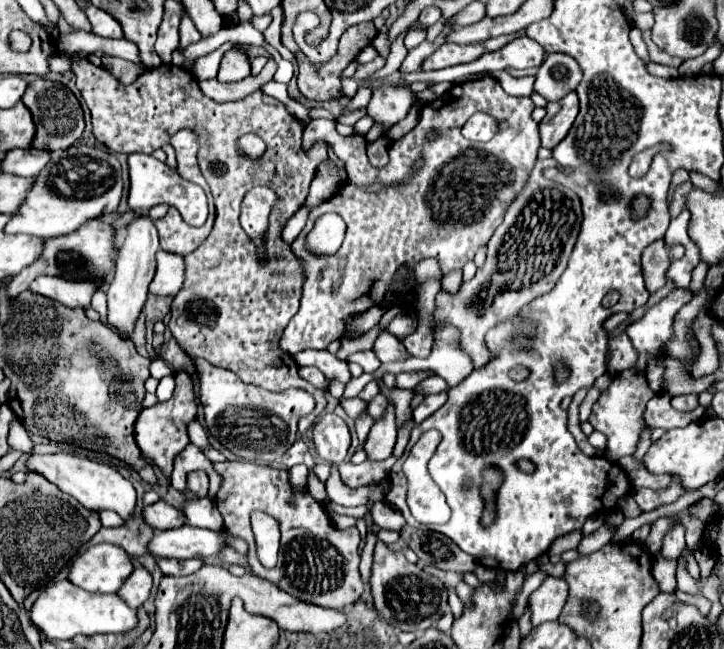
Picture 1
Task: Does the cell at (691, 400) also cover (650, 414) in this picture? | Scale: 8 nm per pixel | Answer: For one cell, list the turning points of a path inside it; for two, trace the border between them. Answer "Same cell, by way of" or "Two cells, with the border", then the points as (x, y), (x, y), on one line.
Two cells, with the border (673, 397), (672, 406), (675, 410), (679, 410), (681, 412), (690, 412), (694, 411), (695, 409), (698, 409), (700, 406)

